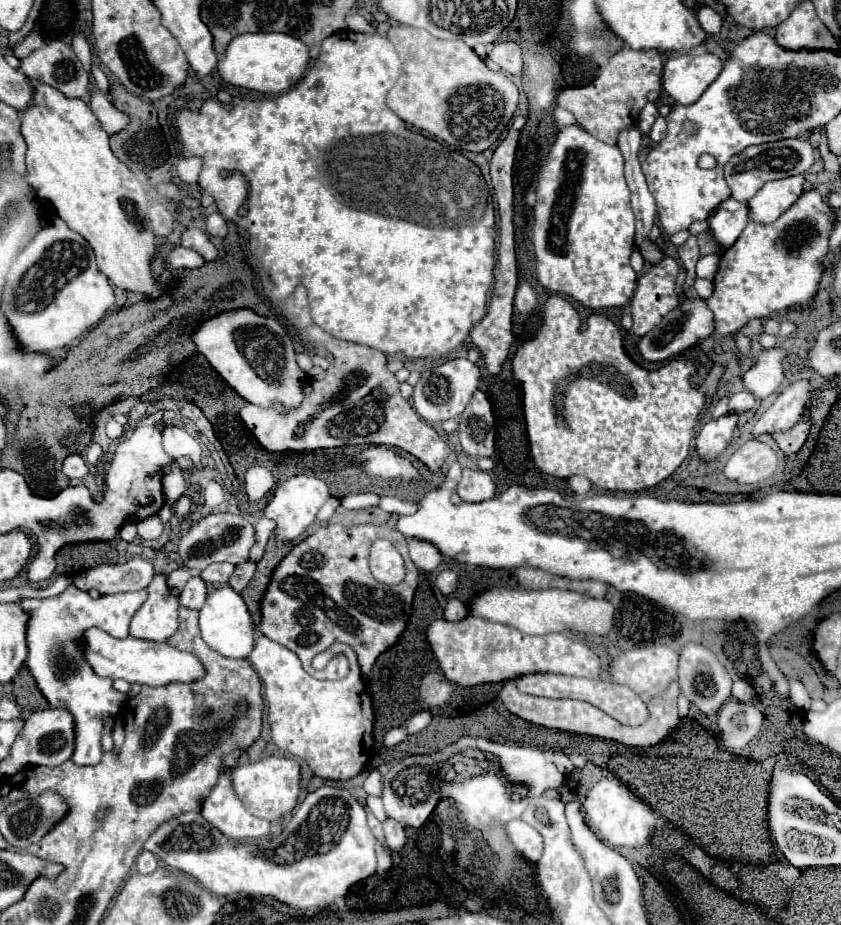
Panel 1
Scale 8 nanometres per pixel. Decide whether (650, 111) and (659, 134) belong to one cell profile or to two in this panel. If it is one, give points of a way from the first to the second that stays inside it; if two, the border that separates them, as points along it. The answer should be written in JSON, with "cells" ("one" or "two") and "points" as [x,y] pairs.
{"cells":"two","points":[[648,139],[650,137],[651,128],[653,127],[655,120],[660,115]]}

